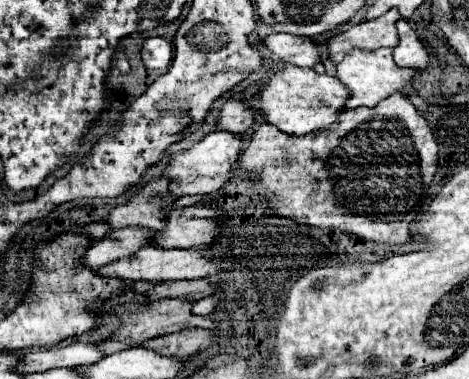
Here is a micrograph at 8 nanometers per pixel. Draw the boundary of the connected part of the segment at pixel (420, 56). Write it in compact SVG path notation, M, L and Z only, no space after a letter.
M398 20L396 30L398 30L398 44L392 48L394 62L406 68L426 68L428 52L418 40L418 34L408 26L406 20Z

